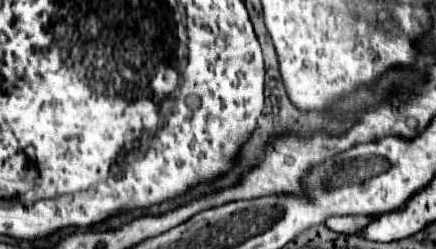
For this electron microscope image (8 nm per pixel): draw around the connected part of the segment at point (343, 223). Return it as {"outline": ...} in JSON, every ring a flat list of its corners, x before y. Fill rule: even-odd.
{"outline":[[330,217,326,221,326,227,336,233,354,233,360,227,364,227,372,217]]}

